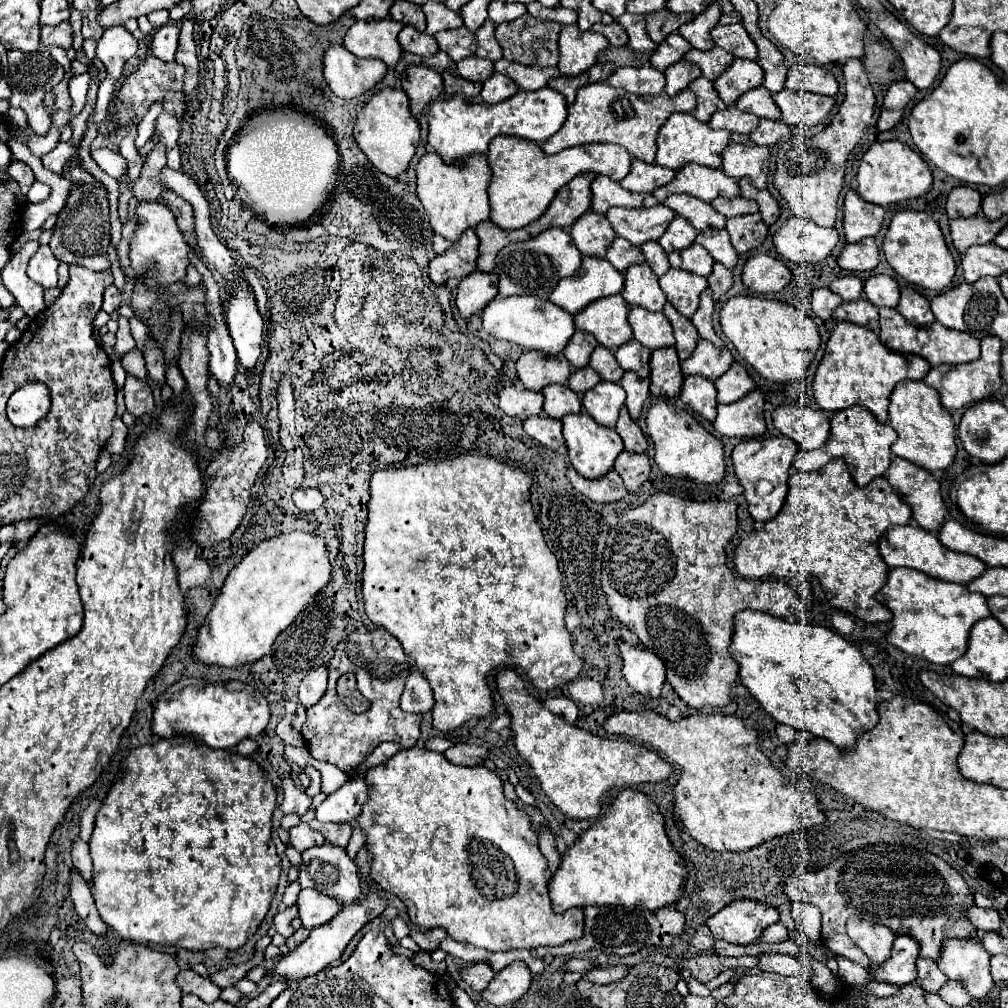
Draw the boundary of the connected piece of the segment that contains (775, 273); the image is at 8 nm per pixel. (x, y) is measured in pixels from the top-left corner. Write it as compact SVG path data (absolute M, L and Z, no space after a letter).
M754 254L748 258L742 282L756 294L774 294L790 282L790 270L768 254Z

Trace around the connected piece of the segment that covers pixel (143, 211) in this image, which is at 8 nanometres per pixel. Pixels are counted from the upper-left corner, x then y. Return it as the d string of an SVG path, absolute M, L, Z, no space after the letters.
M140 202L136 208L138 228L130 240L130 262L138 280L144 280L148 288L168 286L172 282L184 280L186 266L190 264L190 246L184 242L182 232L176 226L174 214L162 202Z

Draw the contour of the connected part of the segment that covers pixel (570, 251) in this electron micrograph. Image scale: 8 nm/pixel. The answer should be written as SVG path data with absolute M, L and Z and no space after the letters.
M548 228L546 232L538 234L534 240L508 244L498 252L498 268L496 274L500 278L500 294L502 296L514 296L514 294L532 294L540 298L548 298L548 294L554 290L554 286L566 278L572 276L582 262L582 254L574 246L570 234L562 228Z

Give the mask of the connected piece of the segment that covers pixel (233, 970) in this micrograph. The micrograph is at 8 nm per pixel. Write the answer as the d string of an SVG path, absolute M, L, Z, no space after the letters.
M256 950L256 956L254 956L250 962L238 964L238 966L230 966L230 968L226 968L226 970L220 970L220 972L212 974L210 980L212 980L216 986L220 986L220 988L234 986L238 980L242 980L242 978L246 976L246 972L248 972L250 968L254 968L254 966L258 966L258 964L262 962L262 956L264 956L264 954Z

